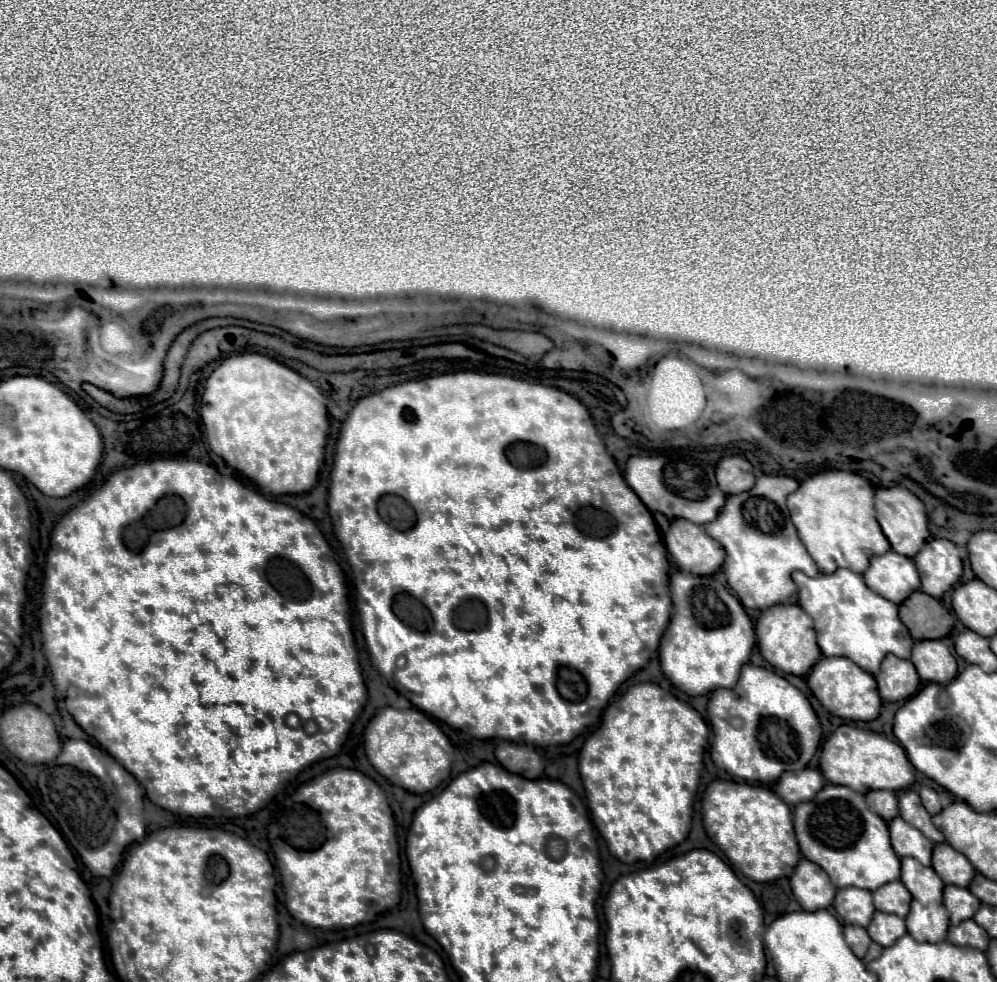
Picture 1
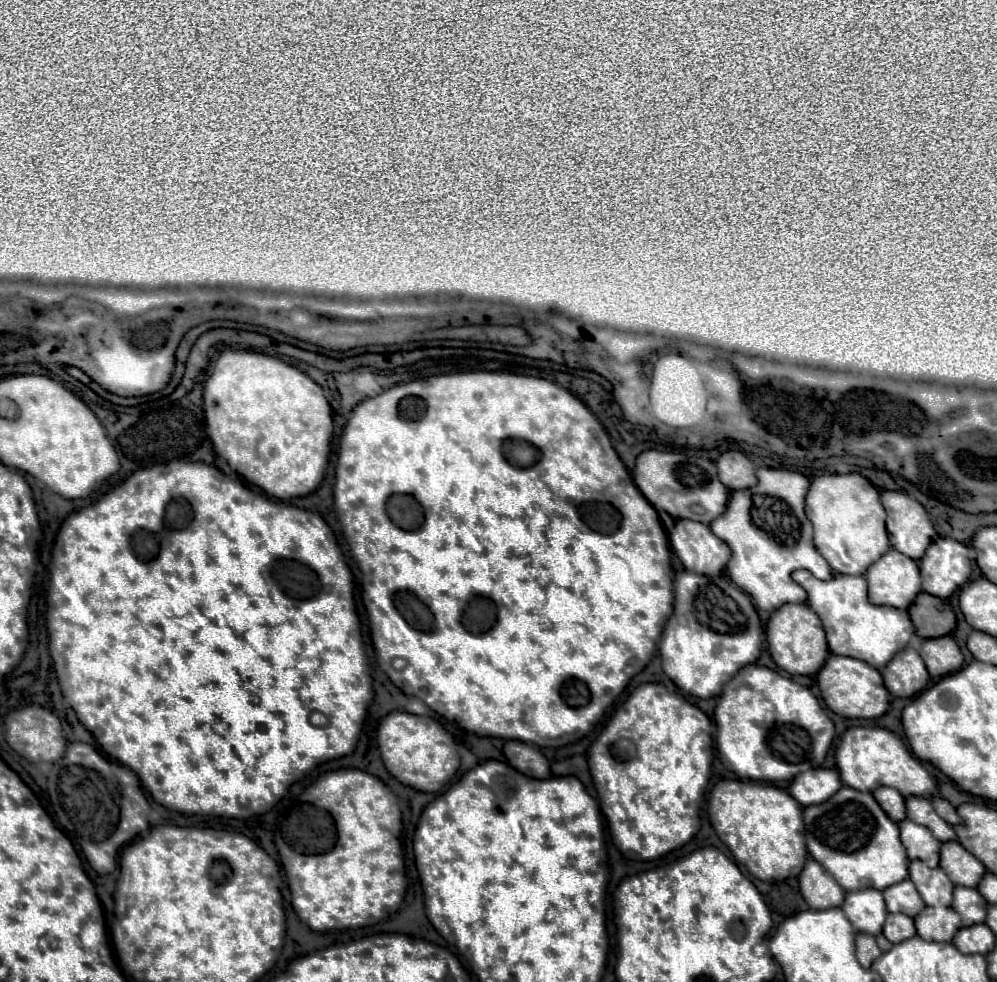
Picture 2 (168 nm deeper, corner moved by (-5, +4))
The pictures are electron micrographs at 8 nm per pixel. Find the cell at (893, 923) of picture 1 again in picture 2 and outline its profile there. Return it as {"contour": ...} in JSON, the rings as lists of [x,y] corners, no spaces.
{"contour":[[[895,913],[895,915],[887,915],[887,923],[883,927],[883,935],[891,941],[891,943],[901,943],[905,939],[915,937],[915,925],[913,919],[903,915],[903,913]]]}

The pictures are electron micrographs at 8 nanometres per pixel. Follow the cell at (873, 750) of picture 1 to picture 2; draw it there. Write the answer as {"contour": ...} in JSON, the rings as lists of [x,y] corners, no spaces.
{"contour":[[[883,727],[847,729],[837,745],[835,761],[843,783],[857,791],[875,791],[875,787],[887,785],[895,787],[903,797],[919,795],[931,799],[937,795],[937,783],[923,767],[923,763],[905,747],[905,743],[895,733]]]}

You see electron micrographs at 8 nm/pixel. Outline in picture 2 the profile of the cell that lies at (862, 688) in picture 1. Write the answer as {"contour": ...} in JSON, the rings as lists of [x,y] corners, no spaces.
{"contour":[[[829,655],[823,671],[817,675],[817,683],[821,689],[821,697],[827,707],[843,717],[849,719],[875,719],[881,717],[889,707],[889,691],[883,685],[883,677],[879,671],[859,659]]]}

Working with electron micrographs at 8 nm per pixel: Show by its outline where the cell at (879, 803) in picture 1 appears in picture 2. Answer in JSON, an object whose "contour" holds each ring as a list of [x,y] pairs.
{"contour":[[[879,787],[873,791],[873,795],[889,819],[893,819],[895,823],[901,823],[905,819],[905,799],[899,791],[895,791],[893,787]]]}

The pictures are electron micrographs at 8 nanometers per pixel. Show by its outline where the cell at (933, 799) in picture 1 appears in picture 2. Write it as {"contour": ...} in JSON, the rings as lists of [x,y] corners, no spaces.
{"contour":[[[935,797],[935,799],[931,799],[931,803],[933,803],[937,815],[939,815],[941,819],[945,819],[947,823],[951,823],[951,825],[961,825],[961,823],[963,823],[963,819],[957,815],[955,807],[953,807],[947,799],[943,799],[943,797]]]}

